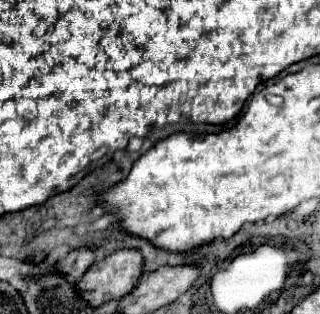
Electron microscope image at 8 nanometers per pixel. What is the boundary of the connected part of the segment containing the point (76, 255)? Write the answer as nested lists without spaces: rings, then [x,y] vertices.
[[[81,248],[81,250],[71,250],[65,258],[61,258],[53,270],[57,270],[59,274],[67,276],[67,282],[69,284],[75,284],[85,272],[87,268],[91,266],[95,258],[95,252],[87,250],[87,248]]]

